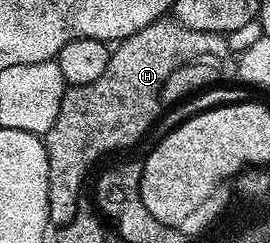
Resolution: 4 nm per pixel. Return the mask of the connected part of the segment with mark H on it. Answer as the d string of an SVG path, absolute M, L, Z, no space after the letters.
M164 16L156 20L153 24L149 24L145 28L141 28L141 32L133 32L133 36L123 39L112 49L111 59L105 67L105 76L101 76L101 80L93 80L93 84L81 84L68 88L63 93L61 100L61 108L57 112L57 120L53 124L53 128L49 128L49 132L45 136L47 144L47 155L49 156L49 219L56 227L63 226L69 220L73 220L73 216L81 209L79 202L79 193L83 190L83 181L87 178L87 169L98 160L102 154L107 154L110 150L123 150L126 146L131 146L174 102L182 100L186 94L191 94L194 90L199 90L202 86L215 86L218 82L223 82L226 78L234 79L237 74L237 54L231 50L228 39L221 34L213 32L197 32L197 28L185 28L180 22L176 22L174 17Z

